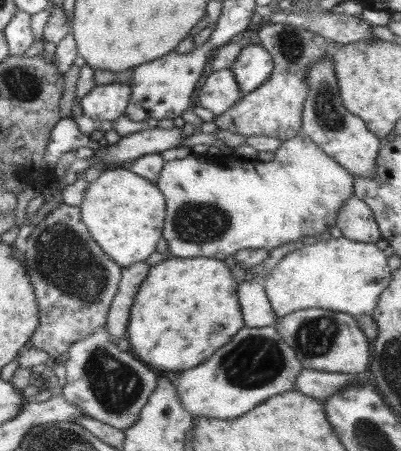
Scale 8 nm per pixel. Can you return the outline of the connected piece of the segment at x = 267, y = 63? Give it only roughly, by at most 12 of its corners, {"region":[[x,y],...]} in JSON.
{"region":[[254,41],[231,71],[248,95],[274,71],[270,53]]}

